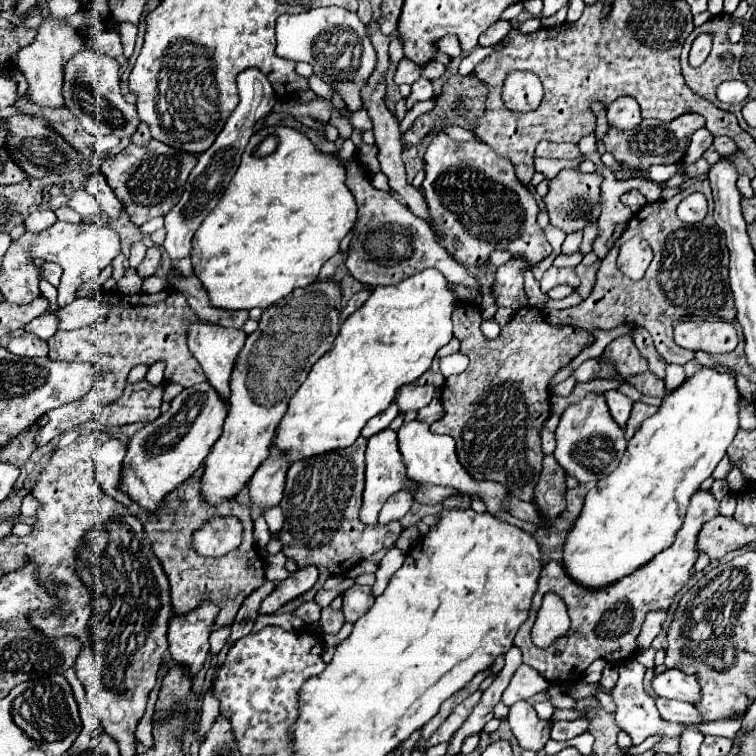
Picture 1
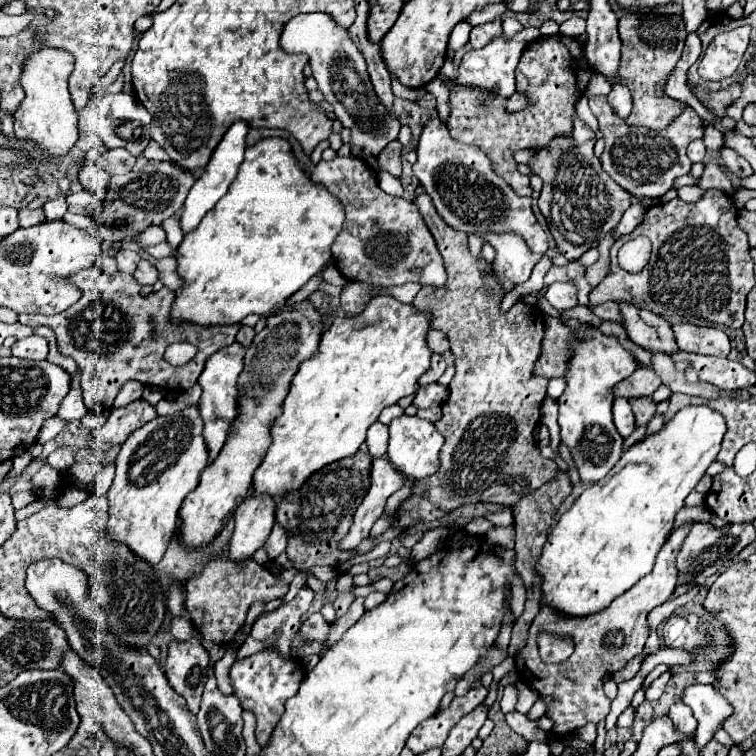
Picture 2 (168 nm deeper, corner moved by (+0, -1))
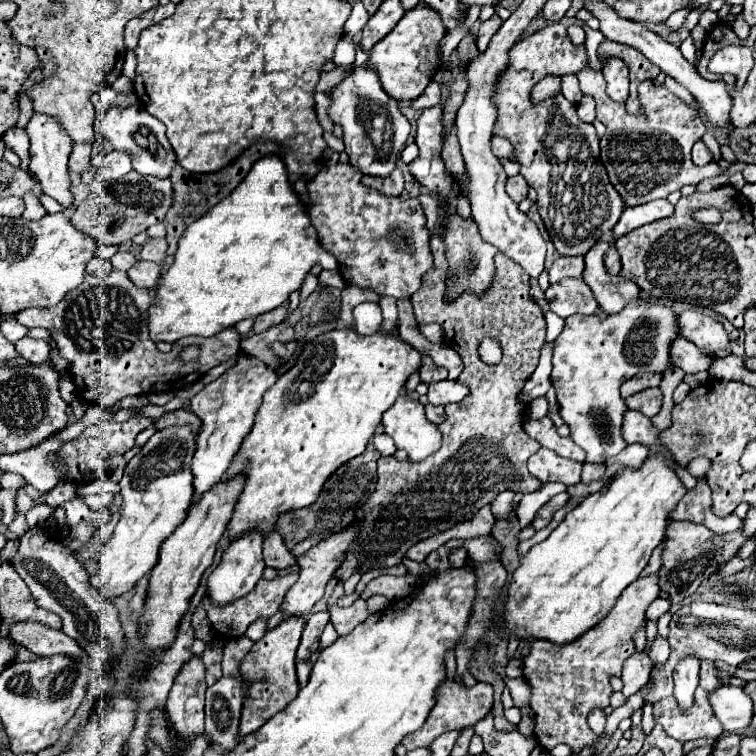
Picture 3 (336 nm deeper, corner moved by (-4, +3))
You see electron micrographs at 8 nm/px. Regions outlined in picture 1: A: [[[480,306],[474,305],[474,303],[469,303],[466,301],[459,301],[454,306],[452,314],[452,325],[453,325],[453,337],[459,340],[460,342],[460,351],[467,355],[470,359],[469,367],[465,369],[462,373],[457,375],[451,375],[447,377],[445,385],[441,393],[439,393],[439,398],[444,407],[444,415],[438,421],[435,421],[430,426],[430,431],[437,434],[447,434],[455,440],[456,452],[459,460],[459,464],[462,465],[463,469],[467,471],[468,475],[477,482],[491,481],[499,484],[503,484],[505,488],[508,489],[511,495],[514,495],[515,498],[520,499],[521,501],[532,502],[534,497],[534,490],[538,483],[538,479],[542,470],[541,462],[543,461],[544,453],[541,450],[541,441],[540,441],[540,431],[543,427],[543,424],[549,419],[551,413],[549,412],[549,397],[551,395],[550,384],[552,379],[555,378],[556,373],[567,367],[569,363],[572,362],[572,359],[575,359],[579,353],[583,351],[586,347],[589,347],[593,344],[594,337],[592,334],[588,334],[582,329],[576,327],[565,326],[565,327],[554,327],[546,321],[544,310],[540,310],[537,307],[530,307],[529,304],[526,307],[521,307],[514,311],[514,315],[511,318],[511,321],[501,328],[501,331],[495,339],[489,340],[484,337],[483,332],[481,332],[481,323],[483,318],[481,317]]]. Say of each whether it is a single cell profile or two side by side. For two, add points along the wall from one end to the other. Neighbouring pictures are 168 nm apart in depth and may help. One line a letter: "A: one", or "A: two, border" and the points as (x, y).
A: one

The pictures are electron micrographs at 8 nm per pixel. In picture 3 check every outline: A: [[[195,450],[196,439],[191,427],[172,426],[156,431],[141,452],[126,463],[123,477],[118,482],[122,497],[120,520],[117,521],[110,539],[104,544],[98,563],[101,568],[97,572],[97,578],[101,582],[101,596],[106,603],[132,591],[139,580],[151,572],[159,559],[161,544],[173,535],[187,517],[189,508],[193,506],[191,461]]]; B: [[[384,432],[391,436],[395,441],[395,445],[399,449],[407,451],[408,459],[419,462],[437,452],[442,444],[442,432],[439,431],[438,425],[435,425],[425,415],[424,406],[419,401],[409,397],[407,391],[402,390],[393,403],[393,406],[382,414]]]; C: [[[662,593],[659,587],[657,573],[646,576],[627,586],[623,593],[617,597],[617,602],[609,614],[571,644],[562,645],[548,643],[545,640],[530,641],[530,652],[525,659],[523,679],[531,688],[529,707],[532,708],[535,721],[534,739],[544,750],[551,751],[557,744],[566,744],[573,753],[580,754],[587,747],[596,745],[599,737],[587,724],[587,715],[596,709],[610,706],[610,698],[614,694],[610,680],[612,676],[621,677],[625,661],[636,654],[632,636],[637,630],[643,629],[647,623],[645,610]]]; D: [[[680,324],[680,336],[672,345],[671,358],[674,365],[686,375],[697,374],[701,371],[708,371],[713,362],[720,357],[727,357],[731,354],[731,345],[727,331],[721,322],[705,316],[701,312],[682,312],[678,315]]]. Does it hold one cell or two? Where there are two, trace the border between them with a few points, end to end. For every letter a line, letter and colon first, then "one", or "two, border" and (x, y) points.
A: one
B: one
C: one
D: two, border (680, 335), (694, 343), (703, 352), (709, 352), (719, 357)

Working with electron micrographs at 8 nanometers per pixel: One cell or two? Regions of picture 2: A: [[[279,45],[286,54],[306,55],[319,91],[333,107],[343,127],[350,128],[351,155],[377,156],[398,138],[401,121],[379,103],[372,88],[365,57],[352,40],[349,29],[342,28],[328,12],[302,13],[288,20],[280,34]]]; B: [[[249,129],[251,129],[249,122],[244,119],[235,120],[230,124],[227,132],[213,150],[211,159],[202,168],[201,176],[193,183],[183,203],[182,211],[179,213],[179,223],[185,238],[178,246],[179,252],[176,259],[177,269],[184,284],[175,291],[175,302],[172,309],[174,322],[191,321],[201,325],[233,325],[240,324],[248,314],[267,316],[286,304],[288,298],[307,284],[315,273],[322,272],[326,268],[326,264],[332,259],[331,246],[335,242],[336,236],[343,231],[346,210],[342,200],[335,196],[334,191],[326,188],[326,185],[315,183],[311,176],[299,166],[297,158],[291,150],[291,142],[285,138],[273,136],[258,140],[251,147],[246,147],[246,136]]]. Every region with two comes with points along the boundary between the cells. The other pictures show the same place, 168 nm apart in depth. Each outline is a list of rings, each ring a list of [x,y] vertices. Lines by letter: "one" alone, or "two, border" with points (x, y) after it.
A: one
B: two, border (246, 147), (243, 152), (243, 159), (228, 189), (194, 229), (185, 235)

